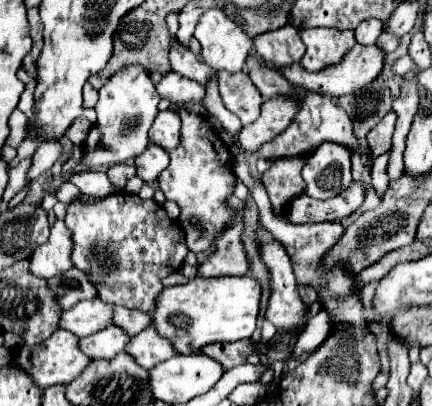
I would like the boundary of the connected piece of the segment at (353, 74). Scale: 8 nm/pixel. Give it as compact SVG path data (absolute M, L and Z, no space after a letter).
M356 44L346 56L344 56L344 62L340 62L340 66L332 66L332 70L320 70L320 74L308 74L306 70L300 70L300 64L294 64L294 66L286 66L282 68L282 74L288 82L300 86L300 88L306 88L310 92L318 92L318 94L328 94L328 96L344 96L344 94L350 94L358 88L364 88L368 84L372 84L380 74L382 74L382 68L384 68L384 60L386 60L386 52L382 48L378 48L376 44L374 46L360 46Z

